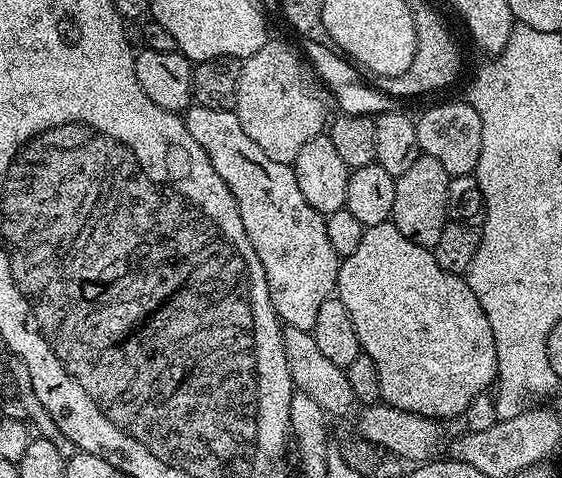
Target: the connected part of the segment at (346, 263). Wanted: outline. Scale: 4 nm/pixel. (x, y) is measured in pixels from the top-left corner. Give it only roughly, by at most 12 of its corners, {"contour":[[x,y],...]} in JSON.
{"contour":[[393,222],[336,296],[382,400],[447,422],[495,383],[462,276]]}

